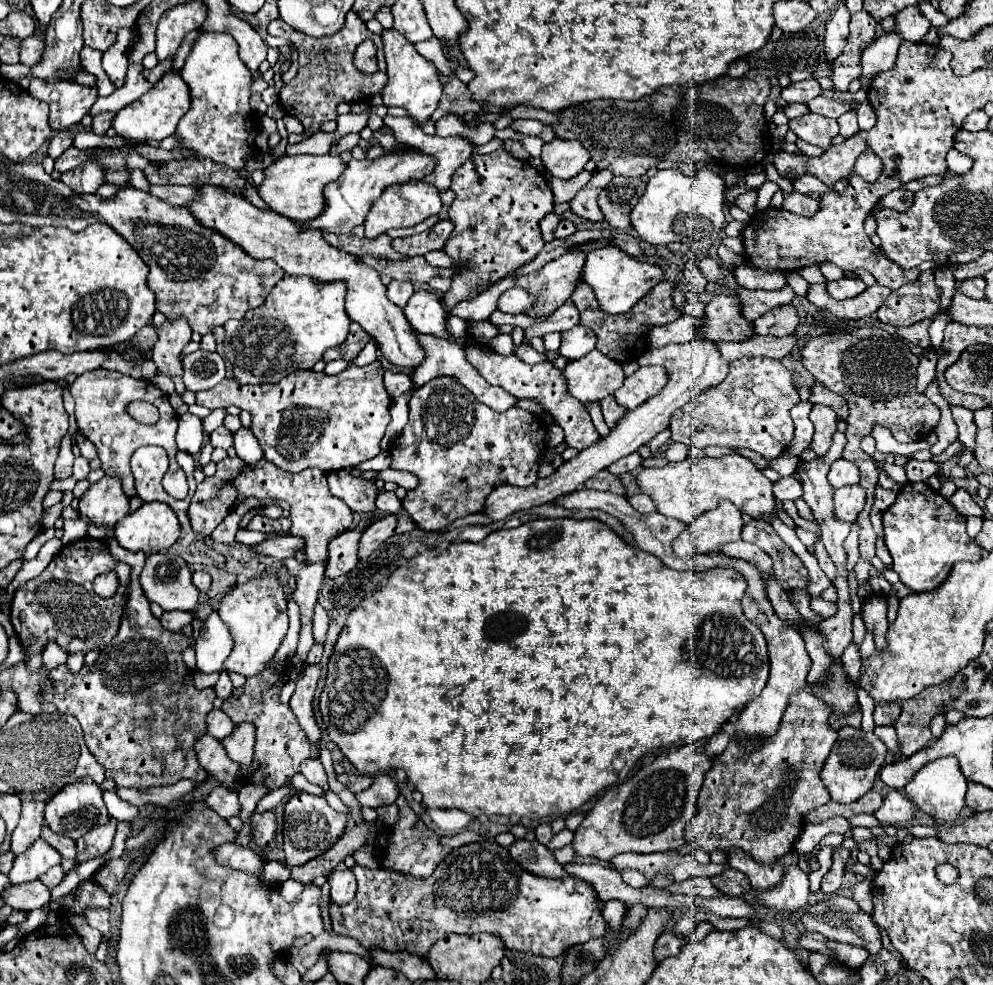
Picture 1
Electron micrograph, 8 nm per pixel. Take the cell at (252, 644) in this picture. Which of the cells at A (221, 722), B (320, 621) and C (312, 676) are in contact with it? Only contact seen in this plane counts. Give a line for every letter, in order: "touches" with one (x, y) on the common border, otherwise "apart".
A: apart
B: apart
C: apart

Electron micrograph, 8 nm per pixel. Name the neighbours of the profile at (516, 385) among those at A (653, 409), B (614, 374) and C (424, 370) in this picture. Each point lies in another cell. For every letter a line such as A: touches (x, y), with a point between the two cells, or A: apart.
A: touches (591, 446)
B: touches (568, 391)
C: touches (484, 378)

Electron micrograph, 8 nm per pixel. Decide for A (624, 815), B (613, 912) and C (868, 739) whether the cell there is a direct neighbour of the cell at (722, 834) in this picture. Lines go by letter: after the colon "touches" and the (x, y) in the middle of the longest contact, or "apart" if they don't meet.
A: touches (697, 798)
B: apart
C: touches (822, 768)

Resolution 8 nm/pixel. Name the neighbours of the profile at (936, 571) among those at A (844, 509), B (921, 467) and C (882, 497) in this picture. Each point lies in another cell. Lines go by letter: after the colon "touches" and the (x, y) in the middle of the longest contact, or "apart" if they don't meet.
A: apart
B: touches (916, 481)
C: touches (885, 512)

